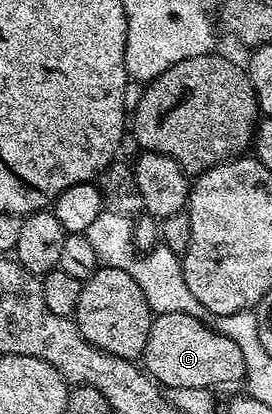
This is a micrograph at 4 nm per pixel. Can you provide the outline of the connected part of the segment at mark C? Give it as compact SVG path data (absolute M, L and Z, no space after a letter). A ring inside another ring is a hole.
M162 312L152 319L141 364L147 375L164 389L218 388L221 384L240 383L246 377L244 358L237 342L196 316L180 312Z

